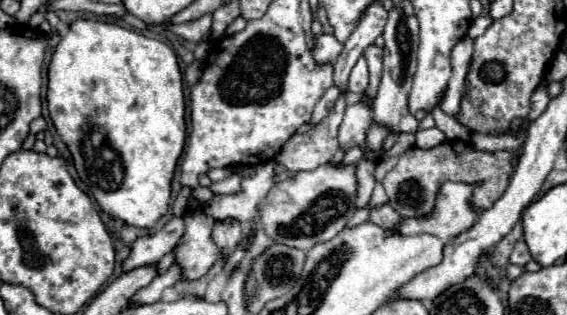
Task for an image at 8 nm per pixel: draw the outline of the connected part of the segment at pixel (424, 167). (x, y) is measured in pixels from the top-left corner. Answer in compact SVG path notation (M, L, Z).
M445 139L441 145L431 149L411 147L399 157L399 163L385 175L383 187L389 197L389 205L403 219L429 215L435 209L435 195L439 193L439 187L445 181L461 181L477 185L471 195L471 207L475 207L475 211L485 211L493 207L493 203L505 193L509 179L517 167L515 161L521 157L521 151L523 151L523 139L519 149L515 151L507 149L479 151L471 145L471 141L461 141L461 139Z

